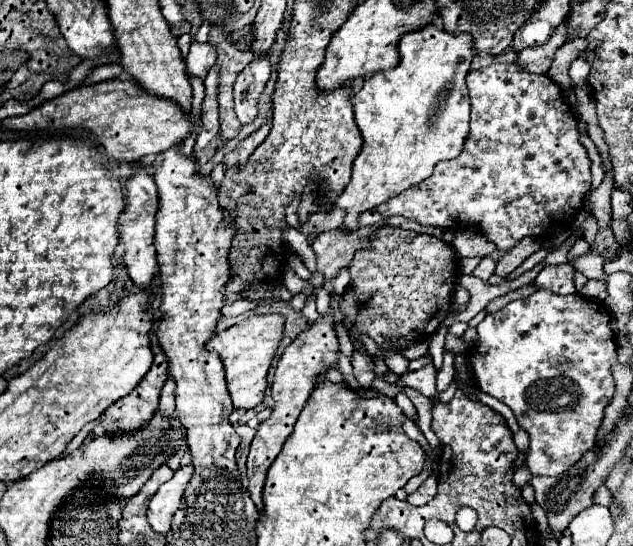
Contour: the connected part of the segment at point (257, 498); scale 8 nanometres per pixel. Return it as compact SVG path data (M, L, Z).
M331 311L327 317L321 317L307 331L303 331L281 355L281 359L277 363L277 369L275 369L275 381L271 385L271 395L275 399L273 415L271 415L271 419L267 419L259 425L257 435L251 443L249 459L247 459L249 495L251 495L257 511L263 511L263 485L265 485L267 469L271 467L275 457L279 455L285 439L291 435L291 431L295 427L295 421L297 421L303 405L307 403L307 399L309 399L309 395L311 395L311 391L317 383L317 377L337 363L337 359L339 359L337 351L339 351L339 341L335 337L333 311Z

